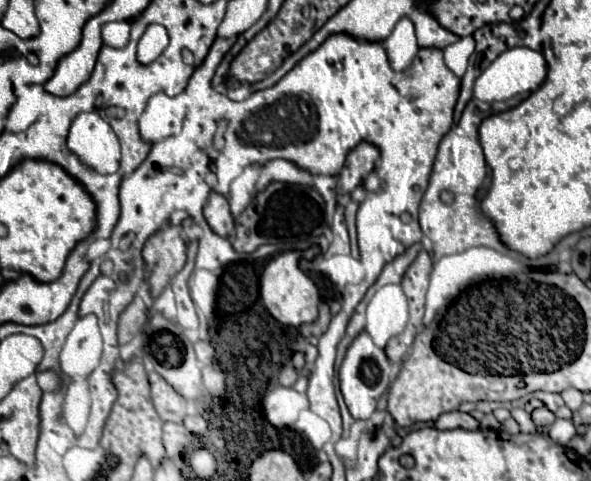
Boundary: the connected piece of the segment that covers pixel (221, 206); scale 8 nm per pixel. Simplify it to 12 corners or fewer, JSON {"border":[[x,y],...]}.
{"border":[[211,193],[203,215],[221,237],[235,237],[223,195]]}

